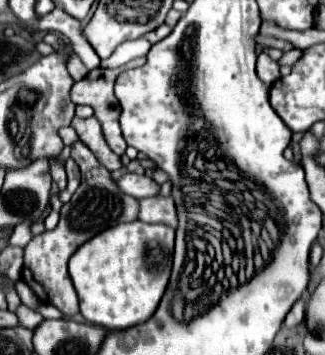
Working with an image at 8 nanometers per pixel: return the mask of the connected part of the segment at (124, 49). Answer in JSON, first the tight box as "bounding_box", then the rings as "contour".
{"bounding_box":[101,38,149,68],"contour":[[[141,38],[131,40],[131,42],[123,42],[109,58],[101,60],[101,66],[103,68],[119,68],[119,66],[127,64],[133,58],[147,56],[147,52],[149,52],[149,48],[141,48]]]}

